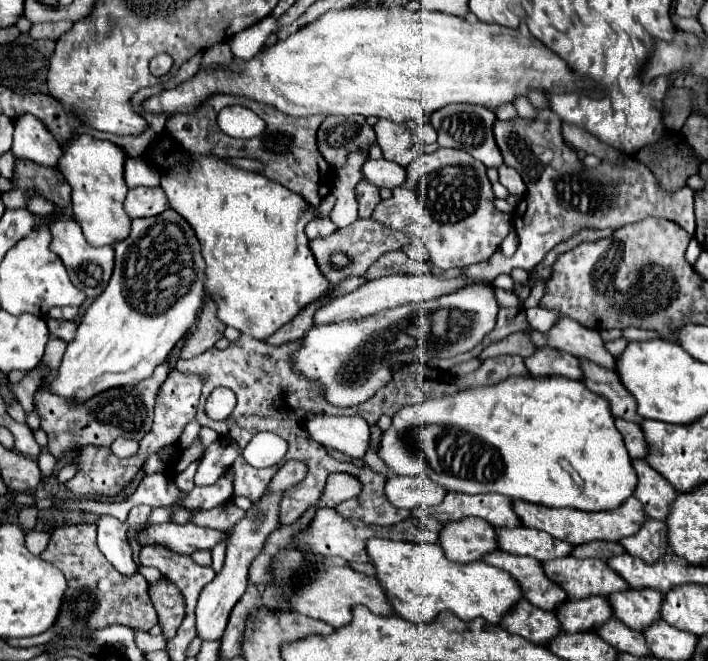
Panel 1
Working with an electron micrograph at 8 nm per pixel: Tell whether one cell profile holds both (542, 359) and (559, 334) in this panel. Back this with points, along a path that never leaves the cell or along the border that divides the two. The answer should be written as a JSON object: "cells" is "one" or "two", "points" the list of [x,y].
{"cells":"two","points":[[537,348],[549,348],[549,350],[551,351],[569,353],[571,356],[577,357],[580,360]]}

